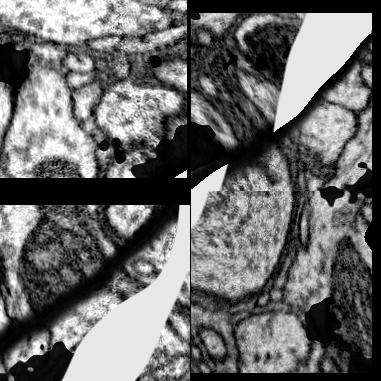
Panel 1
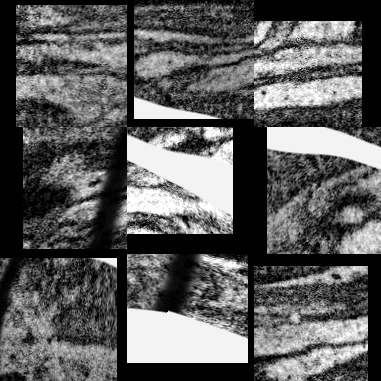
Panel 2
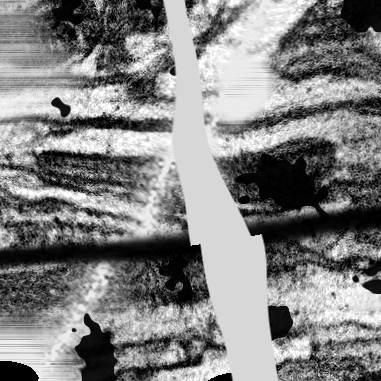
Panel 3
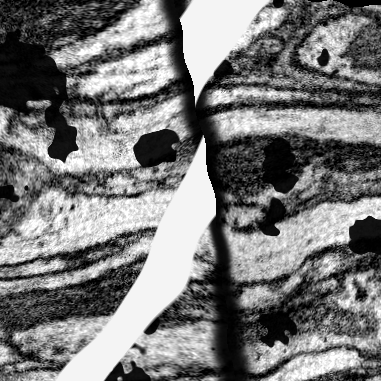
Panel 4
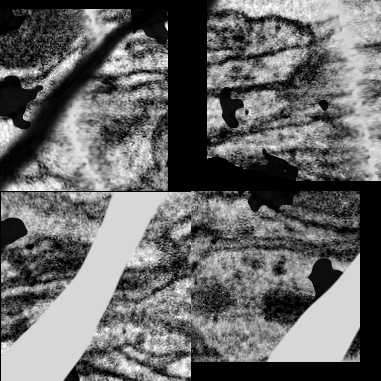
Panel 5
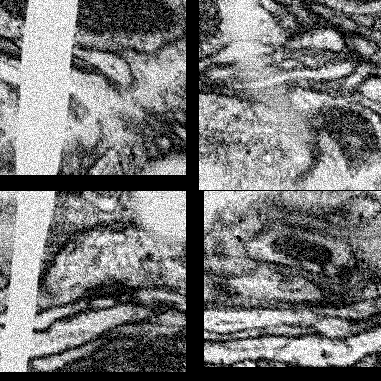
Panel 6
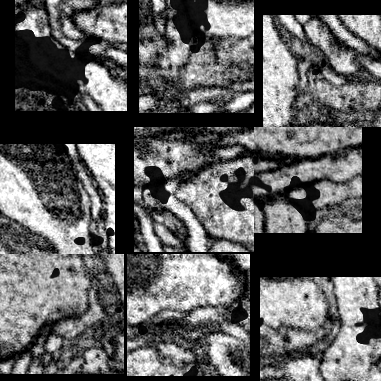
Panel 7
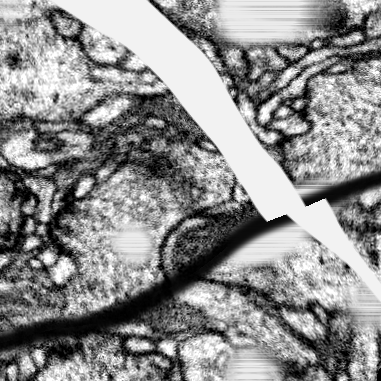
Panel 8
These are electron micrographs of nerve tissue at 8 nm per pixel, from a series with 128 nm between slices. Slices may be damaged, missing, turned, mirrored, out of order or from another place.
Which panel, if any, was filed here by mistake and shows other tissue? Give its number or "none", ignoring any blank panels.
1

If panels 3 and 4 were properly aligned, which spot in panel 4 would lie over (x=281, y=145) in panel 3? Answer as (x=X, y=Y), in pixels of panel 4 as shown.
(x=273, y=127)

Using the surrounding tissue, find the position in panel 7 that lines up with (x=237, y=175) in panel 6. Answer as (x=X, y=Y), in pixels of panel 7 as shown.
(x=66, y=294)

